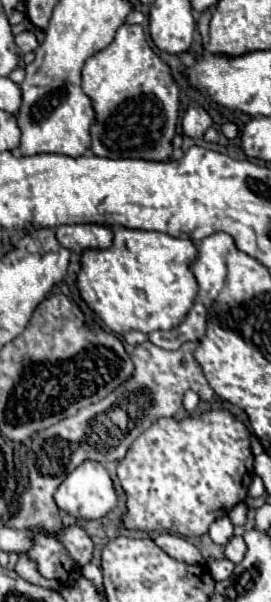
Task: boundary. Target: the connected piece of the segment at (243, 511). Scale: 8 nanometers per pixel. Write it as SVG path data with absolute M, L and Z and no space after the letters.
M244 502L239 503L233 508L233 511L229 513L229 519L233 525L245 525L247 523L248 507Z

